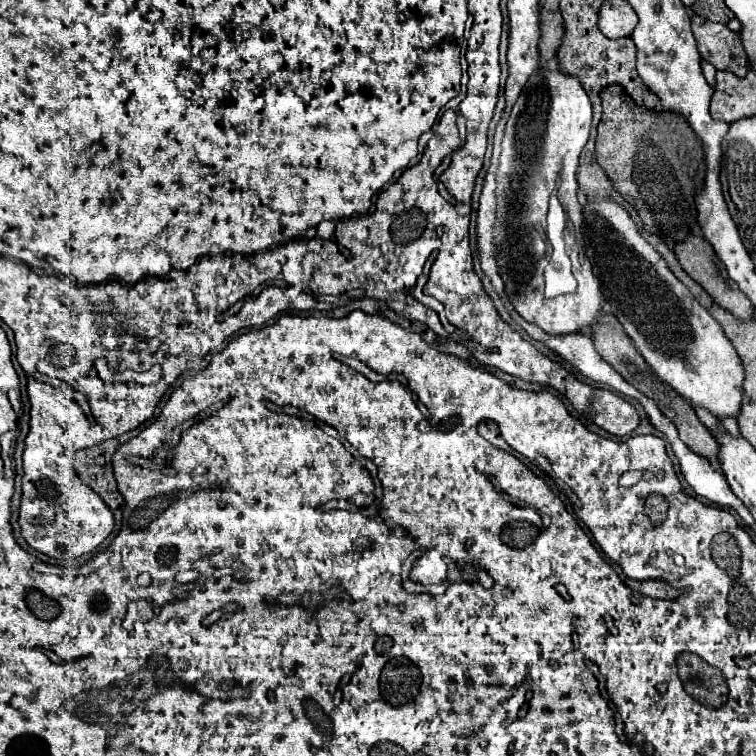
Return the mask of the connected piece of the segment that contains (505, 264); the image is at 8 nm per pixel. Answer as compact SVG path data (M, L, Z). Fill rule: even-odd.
M538 68L524 84L518 102L508 118L500 166L496 174L498 212L494 226L494 246L500 264L500 276L516 312L540 326L548 334L578 334L592 328L602 312L604 296L592 274L590 260L582 240L582 206L578 202L576 168L578 156L588 140L592 122L592 104L576 76L558 70ZM556 192L560 204L568 212L570 226L564 230L566 252L572 260L578 292L556 296L554 302L544 298L544 268L550 260L550 242L546 238L546 214L550 194Z

